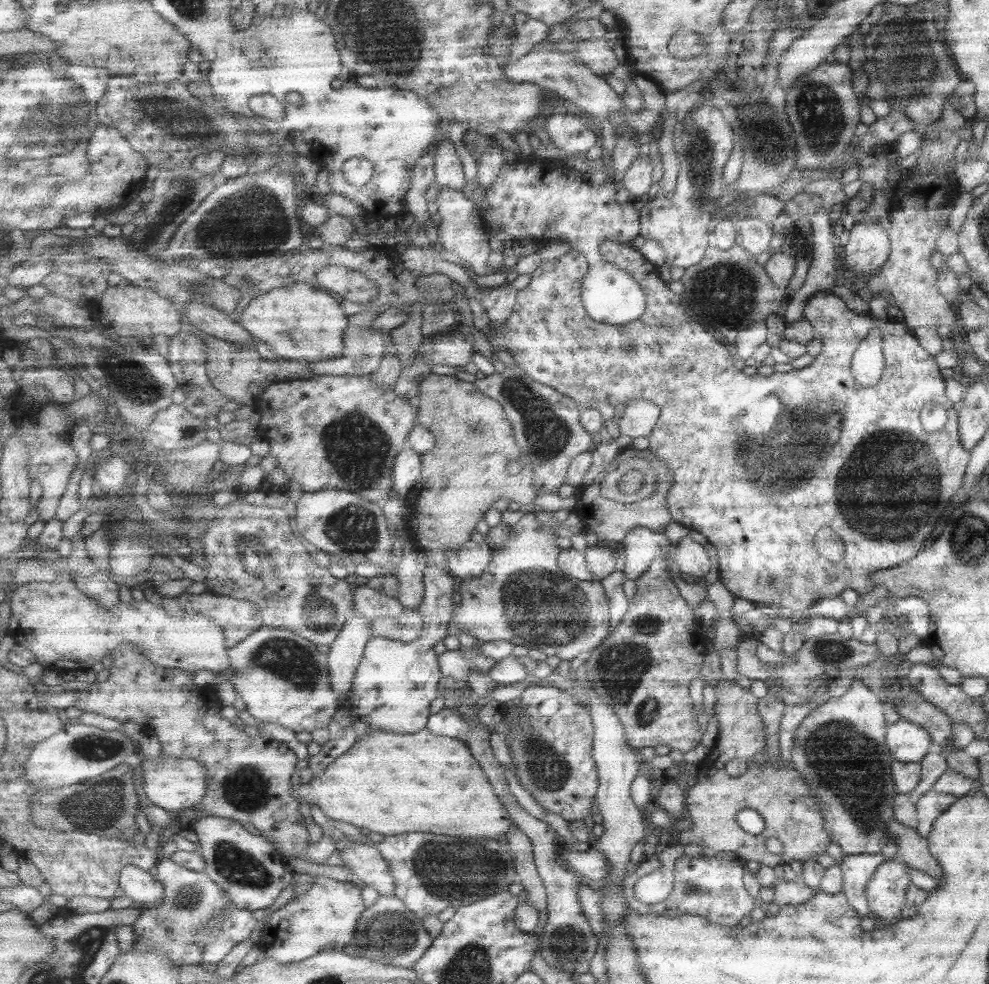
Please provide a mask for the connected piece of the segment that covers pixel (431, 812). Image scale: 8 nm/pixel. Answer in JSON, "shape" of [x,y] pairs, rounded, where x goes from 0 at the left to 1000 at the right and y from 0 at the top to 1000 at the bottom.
{"shape":[[[432,740],[407,748],[375,744],[337,774],[327,789],[319,789],[310,799],[298,799],[296,809],[304,817],[325,819],[335,833],[353,835],[363,843],[369,841],[387,850],[440,846],[444,850],[505,854],[521,841],[476,758],[436,746]]]}

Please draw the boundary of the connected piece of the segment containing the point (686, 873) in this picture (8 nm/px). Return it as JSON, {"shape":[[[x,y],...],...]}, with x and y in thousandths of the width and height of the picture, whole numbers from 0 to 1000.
{"shape":[[[723,868],[723,872],[697,872],[697,870],[691,870],[683,878],[683,894],[685,894],[685,898],[683,898],[678,911],[672,917],[658,919],[658,921],[644,917],[642,904],[640,904],[642,898],[644,898],[644,894],[648,890],[664,884],[664,882],[668,882],[664,870],[656,870],[632,894],[632,911],[634,911],[636,921],[640,925],[646,925],[650,929],[664,927],[664,929],[672,929],[672,931],[705,929],[705,931],[711,931],[711,933],[719,935],[721,939],[731,939],[731,941],[739,943],[739,941],[745,941],[747,935],[761,925],[761,921],[765,921],[763,915],[753,907],[751,900],[741,900],[741,898],[749,896],[749,890],[753,888],[751,882],[749,882],[749,878],[741,876],[741,874],[731,874],[731,872],[727,872],[727,868]]]}

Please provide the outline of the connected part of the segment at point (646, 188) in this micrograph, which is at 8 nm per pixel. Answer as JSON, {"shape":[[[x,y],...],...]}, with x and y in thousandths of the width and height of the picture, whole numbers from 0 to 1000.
{"shape":[[[648,157],[638,173],[626,183],[626,187],[636,195],[638,203],[654,203],[654,197],[660,191],[660,163],[654,157]]]}

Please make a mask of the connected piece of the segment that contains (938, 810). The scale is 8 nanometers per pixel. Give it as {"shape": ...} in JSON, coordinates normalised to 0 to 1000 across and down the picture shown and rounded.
{"shape":[[[935,805],[935,809],[929,809],[925,813],[925,821],[927,821],[927,848],[931,852],[937,852],[941,846],[941,839],[945,835],[945,831],[949,827],[953,827],[968,811],[960,809],[960,807],[949,807],[949,805]]]}

